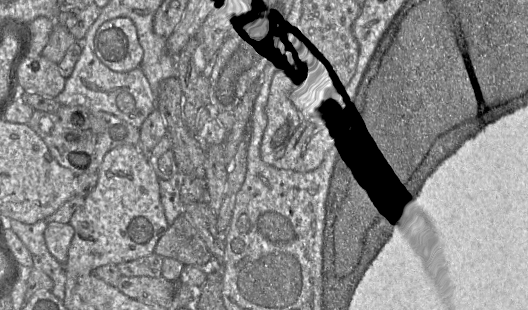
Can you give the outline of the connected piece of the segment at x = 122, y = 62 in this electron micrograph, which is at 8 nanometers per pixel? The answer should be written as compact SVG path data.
M127 17L108 20L98 28L94 37L94 52L104 65L116 72L140 67L144 54L137 29Z

